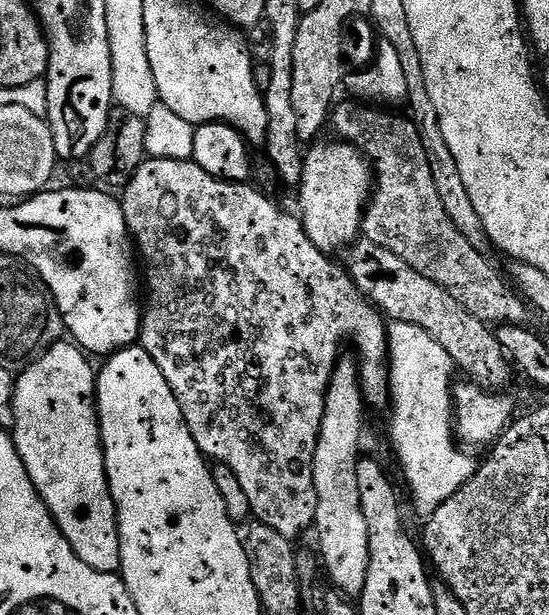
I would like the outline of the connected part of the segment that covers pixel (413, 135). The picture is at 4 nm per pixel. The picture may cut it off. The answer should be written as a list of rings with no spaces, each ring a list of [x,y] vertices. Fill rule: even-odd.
[[[357,100],[349,102],[338,101],[331,111],[331,130],[342,142],[350,142],[356,146],[366,158],[369,159],[375,175],[375,189],[371,195],[371,201],[365,211],[363,234],[368,241],[379,244],[379,248],[387,248],[387,252],[395,252],[399,260],[411,264],[415,272],[427,276],[434,284],[439,284],[455,299],[475,320],[483,320],[490,324],[504,324],[507,326],[524,326],[530,320],[530,307],[526,304],[522,295],[492,266],[486,255],[479,253],[451,224],[451,216],[439,201],[439,191],[435,189],[435,179],[431,176],[431,164],[427,164],[427,152],[423,152],[423,140],[421,133],[417,131],[417,125],[412,117],[400,118],[397,112],[386,112],[381,108],[374,108],[369,104],[362,104]]]

